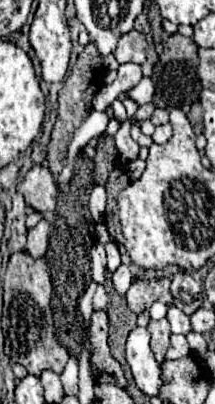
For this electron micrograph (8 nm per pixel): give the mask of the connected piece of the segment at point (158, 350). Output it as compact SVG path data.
M166 319L150 321L148 323L148 331L152 335L152 341L150 341L152 353L154 353L156 361L162 363L164 361L164 355L166 355L166 349L170 347L170 325L168 325Z

